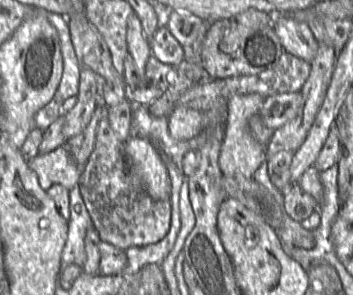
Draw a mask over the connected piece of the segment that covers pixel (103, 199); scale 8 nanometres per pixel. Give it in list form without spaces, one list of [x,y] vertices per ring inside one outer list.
[[[103,115],[98,123],[93,150],[77,187],[101,242],[127,250],[156,243],[168,234],[172,217],[171,200],[153,199],[139,187],[137,177],[126,161],[124,144],[111,130],[107,115]]]

